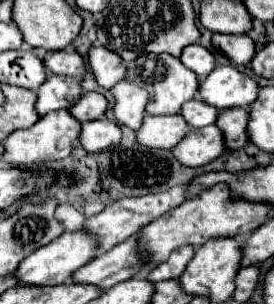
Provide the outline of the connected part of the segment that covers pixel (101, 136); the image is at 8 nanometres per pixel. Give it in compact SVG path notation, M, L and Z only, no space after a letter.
M92 120L82 124L80 144L88 152L104 152L112 146L116 146L122 138L120 126L110 120Z

